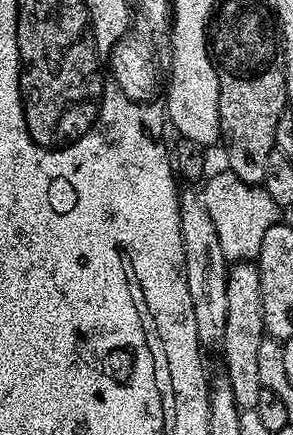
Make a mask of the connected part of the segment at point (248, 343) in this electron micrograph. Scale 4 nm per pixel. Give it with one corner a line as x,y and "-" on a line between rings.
252,262
231,265
226,290
226,329
220,352
224,354
224,373
230,380
235,403
240,410
253,410
258,404
263,386
258,377
258,349
265,338
262,316
262,284
259,267

